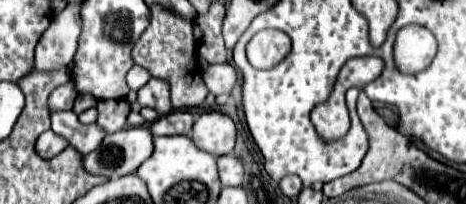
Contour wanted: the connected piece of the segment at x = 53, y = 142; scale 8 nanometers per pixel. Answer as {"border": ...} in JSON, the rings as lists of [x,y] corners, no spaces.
{"border":[[[46,130],[44,134],[40,134],[40,138],[38,138],[38,142],[36,142],[36,152],[38,152],[38,156],[44,158],[44,160],[50,160],[50,158],[58,156],[64,148],[68,148],[66,140],[64,140],[62,136],[54,134],[52,130]]]}

